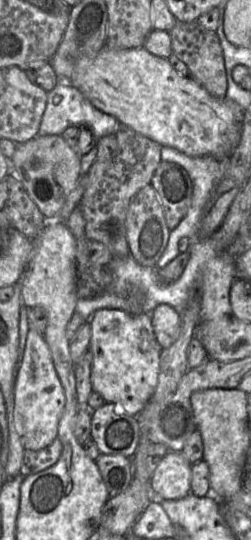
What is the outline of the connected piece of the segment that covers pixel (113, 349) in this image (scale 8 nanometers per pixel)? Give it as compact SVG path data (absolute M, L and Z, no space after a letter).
M101 308L88 318L91 325L91 384L105 402L136 416L153 396L160 372L160 347L150 313Z

